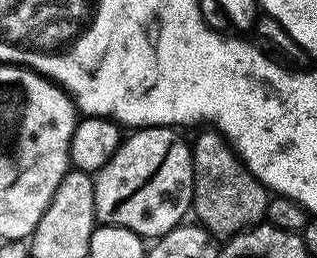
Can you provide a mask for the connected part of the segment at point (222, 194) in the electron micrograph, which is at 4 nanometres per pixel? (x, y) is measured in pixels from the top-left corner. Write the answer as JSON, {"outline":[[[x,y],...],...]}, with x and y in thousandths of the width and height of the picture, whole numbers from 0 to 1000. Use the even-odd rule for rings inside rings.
{"outline":[[[650,496],[625,539],[609,539],[612,791],[609,841],[662,903],[666,926],[722,930],[817,872],[836,849],[855,756],[779,643],[751,616],[726,554],[672,496]]]}

